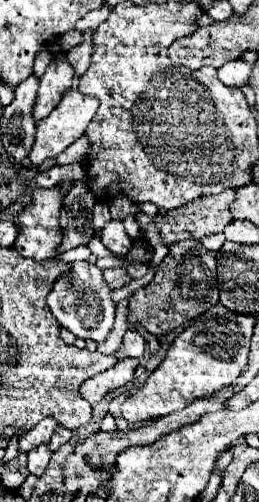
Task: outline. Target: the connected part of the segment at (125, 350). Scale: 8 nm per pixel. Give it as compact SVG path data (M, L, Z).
M127 330L123 336L123 342L119 350L115 352L119 358L121 356L131 356L131 358L141 358L145 352L145 338L137 330Z

